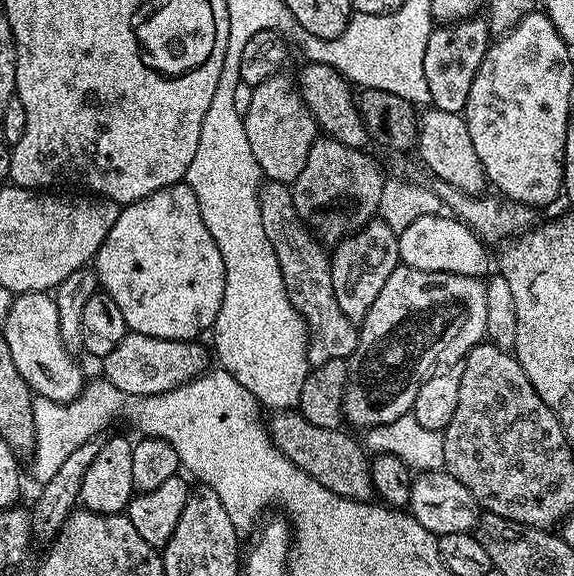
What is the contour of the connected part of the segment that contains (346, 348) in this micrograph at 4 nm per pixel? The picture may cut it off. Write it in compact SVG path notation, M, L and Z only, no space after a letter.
M274 180L262 183L257 197L263 218L263 230L267 230L267 238L275 250L275 258L279 258L283 286L287 286L287 294L294 310L305 321L305 354L310 365L345 360L355 350L359 328L354 321L347 318L347 314L343 314L343 310L339 310L339 302L335 302L335 286L331 282L329 265L331 256L326 245L317 239L295 210L290 185Z

